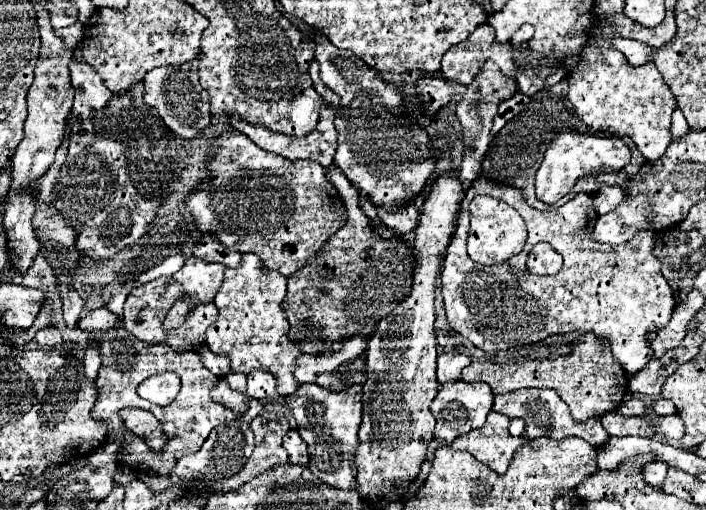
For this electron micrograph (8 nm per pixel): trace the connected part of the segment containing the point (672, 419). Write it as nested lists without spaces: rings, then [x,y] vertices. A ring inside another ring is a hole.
[[[665,416],[661,422],[661,432],[669,440],[681,440],[685,434],[685,424],[679,416]]]

